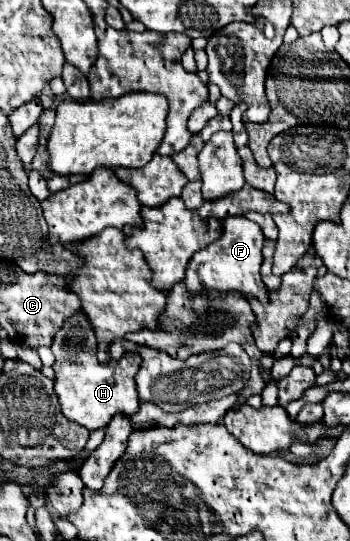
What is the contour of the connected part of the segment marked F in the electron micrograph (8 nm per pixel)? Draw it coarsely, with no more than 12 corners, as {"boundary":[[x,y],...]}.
{"boundary":[[222,220],[192,256],[186,288],[240,292],[268,304],[262,228]]}

